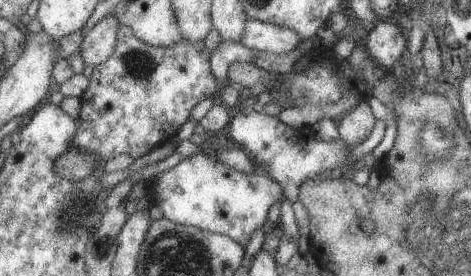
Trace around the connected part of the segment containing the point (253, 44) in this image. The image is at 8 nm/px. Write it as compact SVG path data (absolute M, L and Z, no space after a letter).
M255 19L247 20L241 38L241 43L249 49L279 55L295 50L301 41L299 32L294 32L291 28L279 27Z

